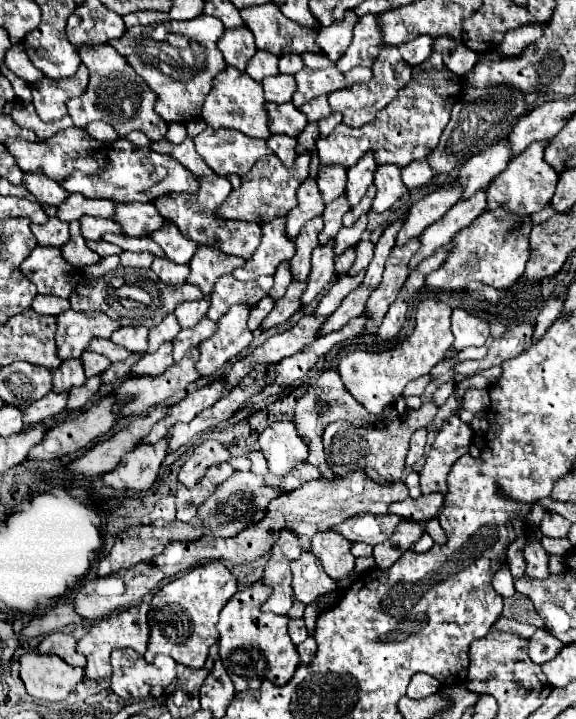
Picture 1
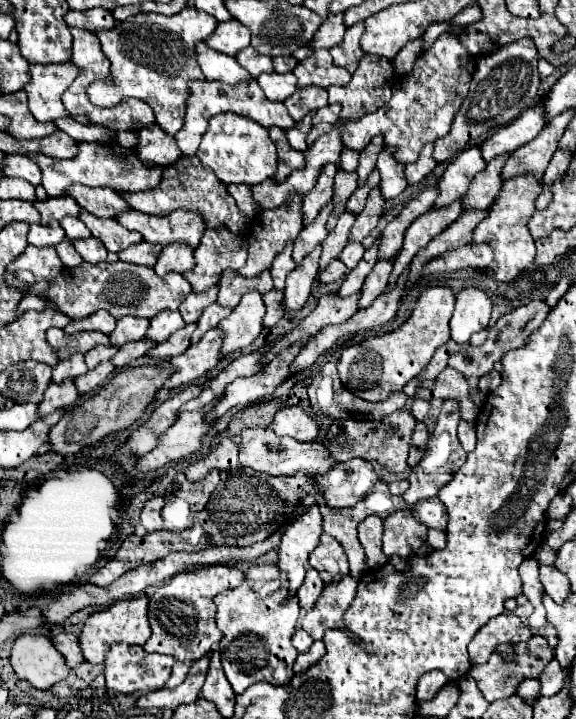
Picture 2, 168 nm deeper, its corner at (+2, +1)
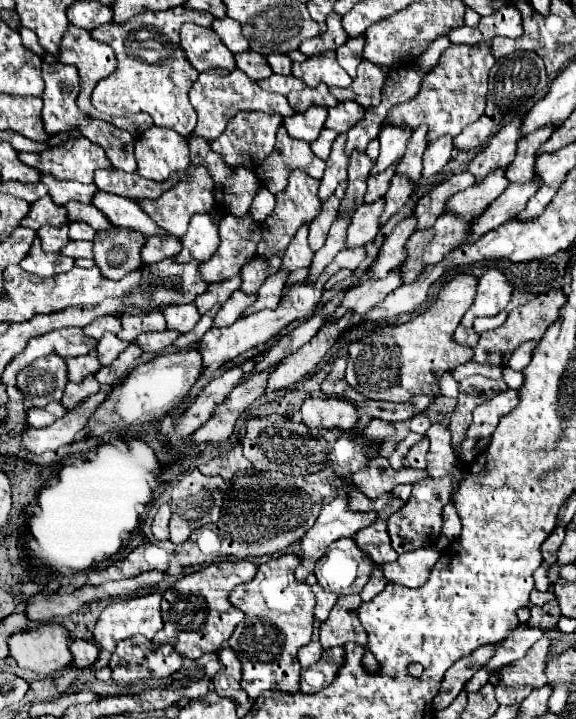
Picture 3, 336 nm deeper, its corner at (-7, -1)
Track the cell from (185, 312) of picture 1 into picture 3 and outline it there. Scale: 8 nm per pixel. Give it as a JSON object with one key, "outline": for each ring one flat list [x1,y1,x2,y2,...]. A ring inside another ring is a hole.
{"outline":[[239,276,229,278,221,284,209,284,209,288,201,296,197,296,197,300,195,300,199,314,205,314,207,310,211,310,217,304,223,304,239,288,239,284,241,284]]}

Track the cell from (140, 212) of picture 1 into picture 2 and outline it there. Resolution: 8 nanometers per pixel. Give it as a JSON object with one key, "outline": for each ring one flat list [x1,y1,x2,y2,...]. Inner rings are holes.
{"outline":[[76,184,68,186,66,194,72,196,76,202,80,202,78,206,82,206,84,210,88,210,98,218,114,218,116,214,130,210,128,204,112,188,88,188]]}

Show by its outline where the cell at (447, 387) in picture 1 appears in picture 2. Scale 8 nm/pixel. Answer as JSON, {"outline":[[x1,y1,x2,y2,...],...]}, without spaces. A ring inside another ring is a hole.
{"outline":[[414,400,410,414,418,422,418,420,424,420,424,416,428,414,428,410,430,410,430,402,426,402,426,400]]}

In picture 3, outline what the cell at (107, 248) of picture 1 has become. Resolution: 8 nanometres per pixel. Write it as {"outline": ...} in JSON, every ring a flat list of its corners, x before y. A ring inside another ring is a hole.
{"outline":[[69,242,65,248,61,248,61,252,69,258,91,258,93,256,93,242]]}

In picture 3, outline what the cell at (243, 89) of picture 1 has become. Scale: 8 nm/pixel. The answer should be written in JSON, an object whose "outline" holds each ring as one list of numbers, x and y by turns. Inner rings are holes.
{"outline":[[185,24,181,28,181,48,187,52,187,58,197,72,205,72,209,68,231,72,237,68,233,52,221,44,219,36,211,28]]}

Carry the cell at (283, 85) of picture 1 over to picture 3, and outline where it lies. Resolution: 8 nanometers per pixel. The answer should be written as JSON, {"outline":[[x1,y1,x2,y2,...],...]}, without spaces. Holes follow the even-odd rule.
{"outline":[[273,74,271,78,261,80,259,86,261,86,263,90,269,90,269,92,277,92,277,94,287,96,291,90,301,90,301,88,305,88,305,82,303,82,303,80,297,80,295,76]]}

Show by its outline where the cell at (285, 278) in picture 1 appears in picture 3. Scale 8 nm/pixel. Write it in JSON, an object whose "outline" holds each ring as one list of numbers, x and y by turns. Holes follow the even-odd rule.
{"outline":[[305,224,305,226,299,228,297,236,291,240,289,248,283,254,283,264,281,264,283,270,293,272,297,268,309,268,313,252,311,252,311,248,307,244,307,234,309,234,309,226]]}

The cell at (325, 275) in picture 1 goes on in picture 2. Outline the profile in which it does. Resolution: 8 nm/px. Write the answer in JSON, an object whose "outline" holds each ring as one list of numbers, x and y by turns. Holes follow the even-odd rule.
{"outline":[[344,212,344,214,340,214,336,228,334,228,334,230,326,236,326,240,322,242,320,268,328,266,328,262,330,262,332,258,336,258,336,256,344,250,344,246,346,246,346,242,348,242,350,228,354,226,354,220,356,220,356,214,354,214,354,212]]}

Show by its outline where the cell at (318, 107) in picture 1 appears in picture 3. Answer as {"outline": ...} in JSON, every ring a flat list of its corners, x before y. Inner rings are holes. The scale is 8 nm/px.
{"outline":[[319,84,317,88,305,88,301,92,289,92,287,96,291,108,295,112,305,112,311,106,333,106,337,104,335,96,329,92,329,88,325,84]]}

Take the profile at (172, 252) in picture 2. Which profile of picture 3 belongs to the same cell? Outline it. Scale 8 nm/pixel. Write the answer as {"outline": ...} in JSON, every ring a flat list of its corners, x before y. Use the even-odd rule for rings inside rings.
{"outline":[[209,214,193,216,187,234,181,238,181,252,175,256,177,262,185,264,189,260,209,260,219,248,219,234,217,224,209,218]]}

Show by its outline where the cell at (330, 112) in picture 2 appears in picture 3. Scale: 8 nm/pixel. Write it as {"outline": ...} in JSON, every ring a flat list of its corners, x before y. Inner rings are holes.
{"outline":[[353,101,340,102,335,108,329,108,329,116,325,126,337,130,339,134,347,132,357,120,363,118,363,108]]}

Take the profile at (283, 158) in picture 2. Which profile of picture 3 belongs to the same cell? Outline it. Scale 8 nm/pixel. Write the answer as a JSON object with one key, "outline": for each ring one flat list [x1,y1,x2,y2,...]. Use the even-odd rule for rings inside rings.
{"outline":[[285,128,277,130,277,144,273,154,257,168,263,186,267,186,273,194,283,192,289,172,303,170,311,178,321,178,325,172,325,162,321,162,307,142,289,138]]}

